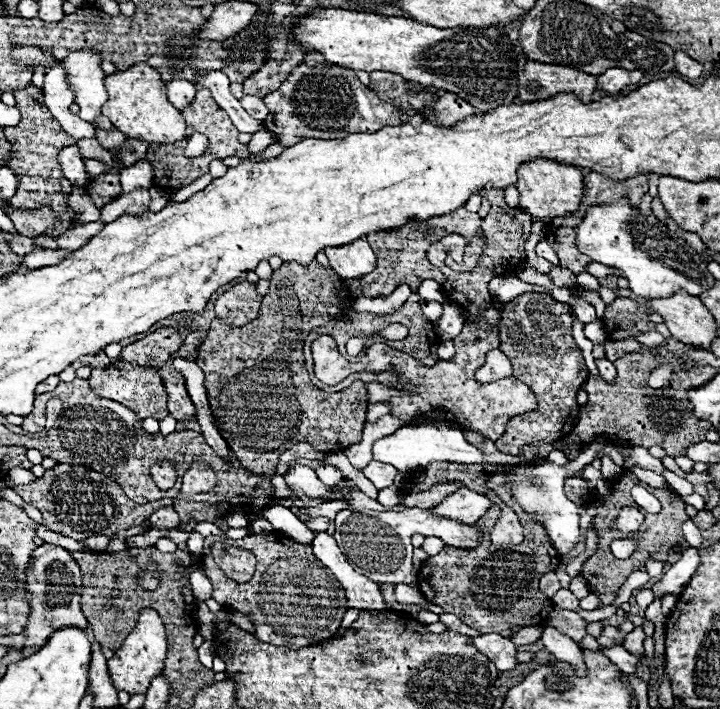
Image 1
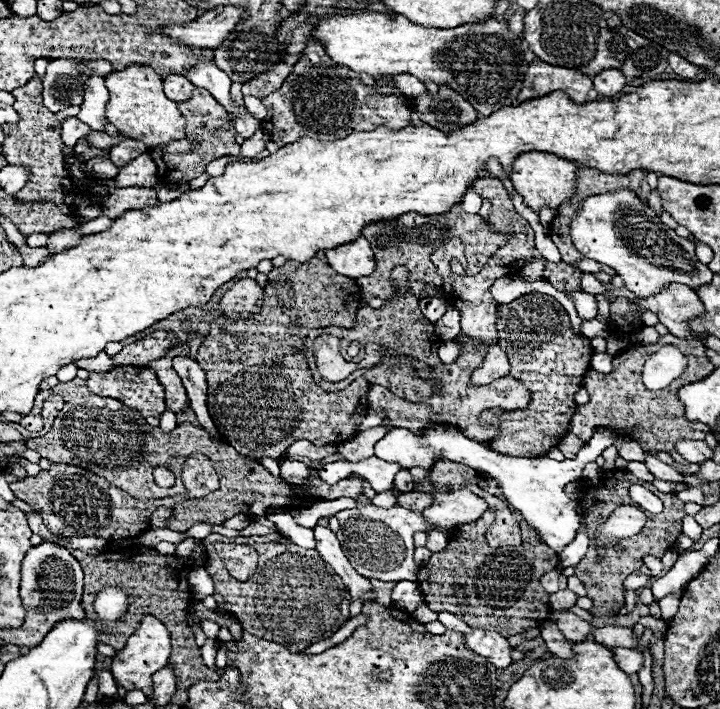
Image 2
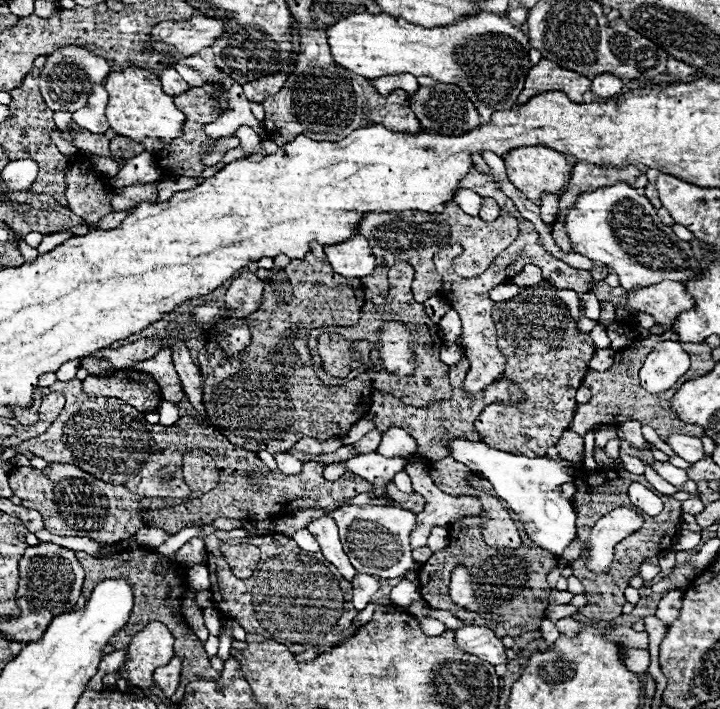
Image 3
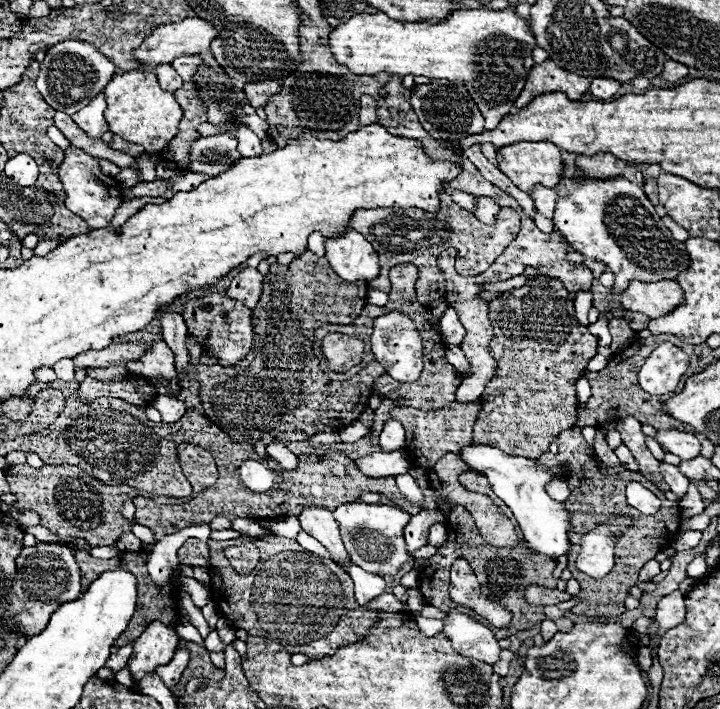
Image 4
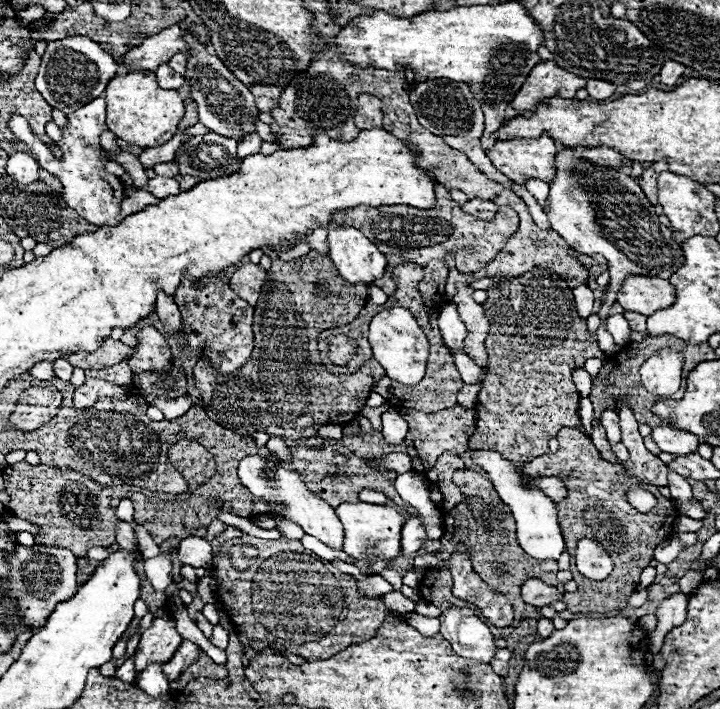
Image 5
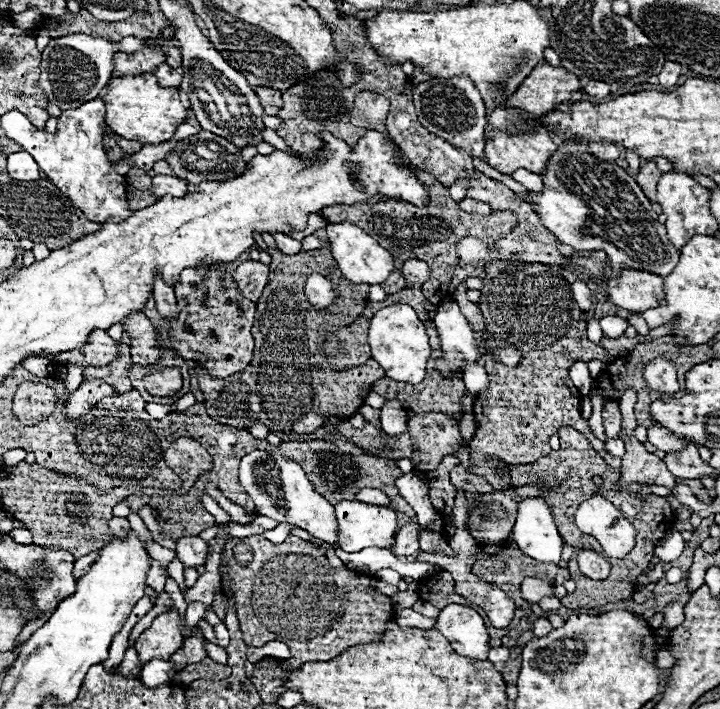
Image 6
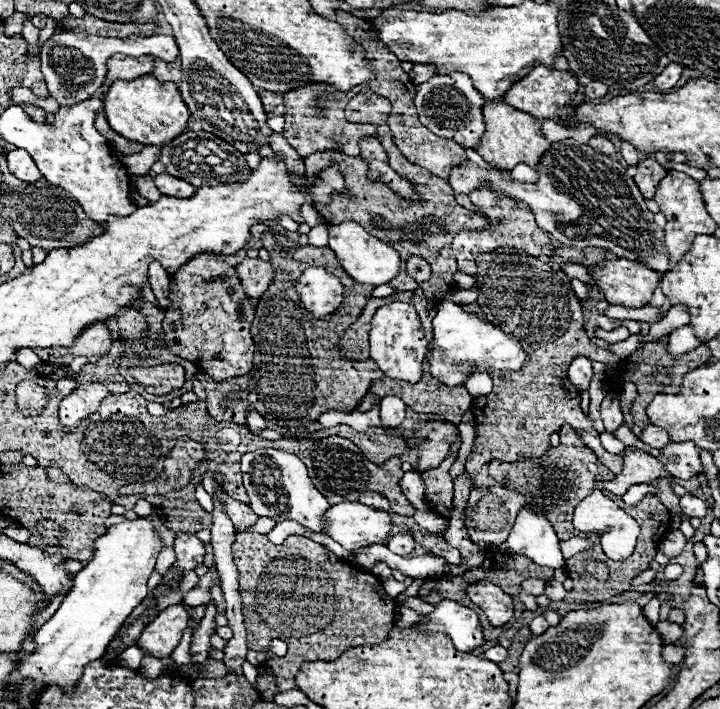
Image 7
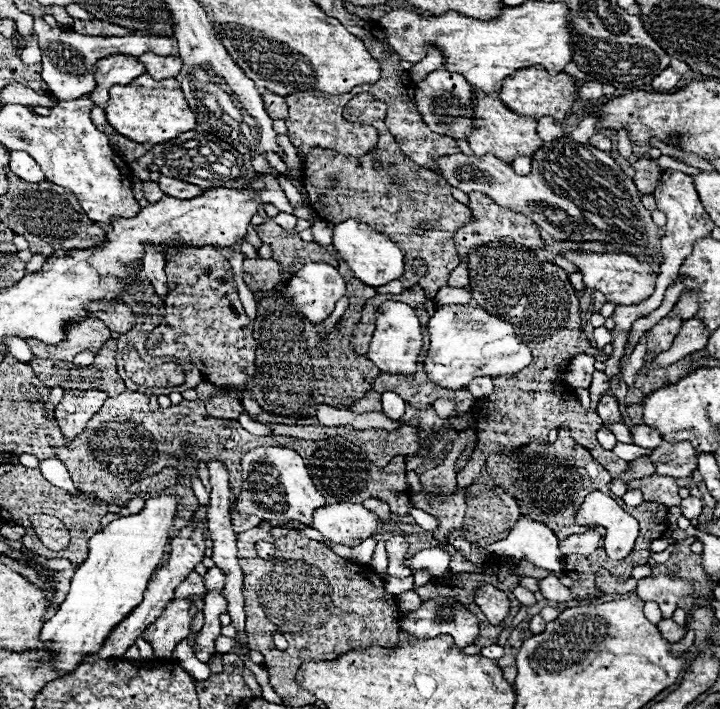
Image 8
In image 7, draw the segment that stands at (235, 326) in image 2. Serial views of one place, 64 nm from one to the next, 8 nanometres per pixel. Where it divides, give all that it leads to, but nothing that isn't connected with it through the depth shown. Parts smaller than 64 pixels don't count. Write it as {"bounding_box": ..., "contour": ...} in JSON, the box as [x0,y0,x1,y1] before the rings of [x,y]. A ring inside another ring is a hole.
{"bounding_box":[198,226,384,426],"contour":[[[278,226],[268,228],[262,234],[262,244],[264,248],[270,252],[270,262],[274,266],[274,282],[270,284],[270,288],[260,296],[258,306],[256,306],[256,316],[252,322],[252,332],[254,332],[254,342],[256,342],[256,354],[254,354],[254,366],[252,372],[242,376],[242,378],[230,378],[226,382],[214,382],[210,376],[206,376],[204,372],[198,372],[198,380],[202,382],[202,386],[208,392],[208,414],[214,420],[226,420],[226,422],[236,422],[236,424],[244,424],[246,414],[252,408],[256,408],[264,418],[276,418],[280,422],[290,422],[290,424],[280,424],[280,426],[306,426],[310,422],[316,422],[320,418],[322,412],[326,410],[340,410],[340,412],[352,412],[358,402],[368,394],[370,386],[374,380],[382,378],[384,372],[378,368],[378,364],[374,360],[348,360],[340,354],[340,350],[336,348],[340,336],[346,332],[348,326],[352,326],[358,316],[362,314],[362,306],[366,306],[366,302],[372,298],[372,286],[362,286],[358,282],[354,282],[340,266],[338,258],[334,258],[334,252],[326,246],[326,248],[316,248],[316,246],[298,246],[298,248],[282,248],[280,242],[276,240],[276,236],[284,236],[294,240],[294,236],[290,236],[288,230],[278,230]],[[308,266],[326,266],[328,270],[332,270],[344,284],[344,310],[338,310],[326,318],[312,318],[298,300],[298,294],[294,290],[294,284],[298,280],[298,276],[302,274],[302,270],[306,270]]]}

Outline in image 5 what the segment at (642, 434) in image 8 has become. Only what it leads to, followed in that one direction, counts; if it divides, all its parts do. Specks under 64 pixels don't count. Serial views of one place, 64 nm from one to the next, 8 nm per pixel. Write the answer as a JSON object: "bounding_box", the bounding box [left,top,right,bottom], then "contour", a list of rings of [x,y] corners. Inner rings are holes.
{"bounding_box":[650,426,700,456],"contour":[[[656,426],[650,436],[652,436],[652,440],[658,444],[658,448],[662,452],[676,454],[676,456],[696,452],[698,444],[700,444],[694,434],[688,434],[688,432],[670,428],[670,426]]]}

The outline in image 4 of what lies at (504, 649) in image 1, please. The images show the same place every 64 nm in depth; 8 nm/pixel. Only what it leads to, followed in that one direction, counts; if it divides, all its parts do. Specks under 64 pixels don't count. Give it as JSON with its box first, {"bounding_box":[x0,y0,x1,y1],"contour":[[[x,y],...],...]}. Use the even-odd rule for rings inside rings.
{"bounding_box":[442,610,500,664],"contour":[[[450,610],[444,618],[442,632],[454,642],[454,650],[462,656],[476,658],[486,664],[496,664],[500,660],[500,646],[494,634],[468,614]]]}

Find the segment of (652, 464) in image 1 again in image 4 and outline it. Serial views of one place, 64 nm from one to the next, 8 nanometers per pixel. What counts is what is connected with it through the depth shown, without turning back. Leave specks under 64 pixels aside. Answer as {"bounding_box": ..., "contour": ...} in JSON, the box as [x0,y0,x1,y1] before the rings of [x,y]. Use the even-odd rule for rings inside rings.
{"bounding_box":[662,464,688,498],"contour":[[[662,464],[662,474],[664,474],[664,480],[668,482],[670,490],[678,496],[678,498],[684,498],[686,492],[688,492],[688,478],[684,474],[678,472],[676,466],[672,464]]]}

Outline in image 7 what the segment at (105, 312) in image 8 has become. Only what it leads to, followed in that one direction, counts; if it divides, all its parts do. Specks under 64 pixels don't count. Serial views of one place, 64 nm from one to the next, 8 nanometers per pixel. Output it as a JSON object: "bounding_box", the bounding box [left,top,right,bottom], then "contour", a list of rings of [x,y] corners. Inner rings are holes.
{"bounding_box":[104,308,146,338],"contour":[[[124,308],[120,312],[120,316],[116,318],[106,318],[104,324],[118,332],[122,338],[140,338],[144,334],[144,328],[146,328],[146,322],[142,318],[142,314],[134,308]]]}

